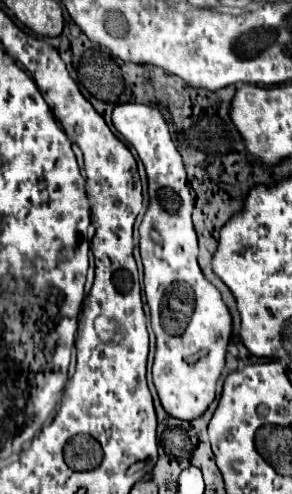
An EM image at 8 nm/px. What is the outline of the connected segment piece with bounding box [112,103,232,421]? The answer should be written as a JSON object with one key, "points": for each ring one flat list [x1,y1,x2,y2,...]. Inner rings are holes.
{"points":[[122,103,112,111,112,123,122,133,122,137,138,151,146,173,148,173,148,193,150,205,140,223,140,257,144,265,144,291,150,305,150,321,156,337,156,353,152,365,152,381,164,411,170,417,192,421,200,417,214,399,216,381,224,369,224,355,228,341,232,337,232,317,224,305,218,289,206,281,198,267,198,239,192,227,192,197,186,185,186,173,180,153,172,143,168,125,160,111,148,105]]}

